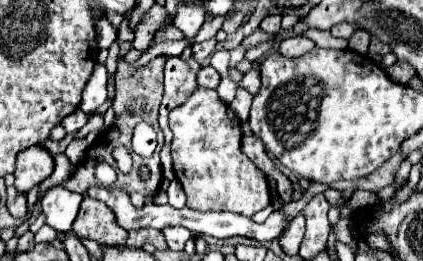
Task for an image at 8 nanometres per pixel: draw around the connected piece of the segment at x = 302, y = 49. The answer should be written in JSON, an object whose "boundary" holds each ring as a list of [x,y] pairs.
{"boundary":[[[293,36],[293,38],[283,40],[279,44],[279,54],[285,56],[285,58],[299,58],[299,56],[311,52],[313,46],[315,44],[309,38],[305,38],[305,36]]]}

